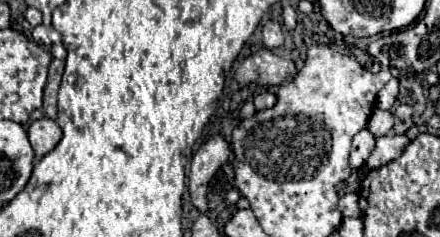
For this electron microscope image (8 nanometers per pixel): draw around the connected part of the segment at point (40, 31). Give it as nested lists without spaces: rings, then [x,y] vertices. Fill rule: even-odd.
[[[43,24],[35,26],[35,30],[33,30],[31,36],[43,48],[49,48],[51,44],[61,44],[61,36],[51,26],[43,26]]]

